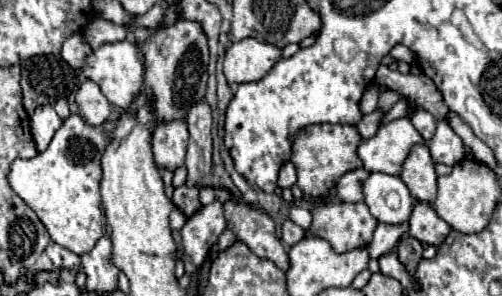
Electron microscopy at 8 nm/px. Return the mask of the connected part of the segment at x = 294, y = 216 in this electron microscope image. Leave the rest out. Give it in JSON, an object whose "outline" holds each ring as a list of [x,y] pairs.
{"outline":[[[292,204],[289,208],[288,215],[294,223],[301,226],[304,230],[310,227],[310,224],[312,222],[312,216],[308,210]]]}

